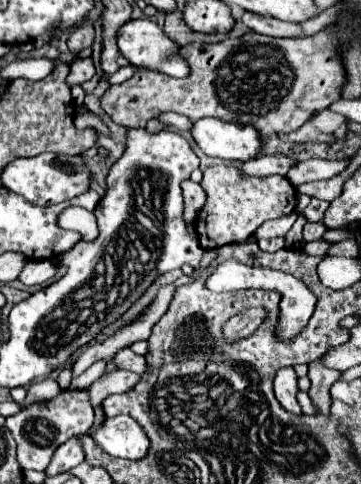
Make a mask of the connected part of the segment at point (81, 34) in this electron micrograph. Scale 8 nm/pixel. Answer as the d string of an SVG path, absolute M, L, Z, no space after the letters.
M86 20L82 26L78 26L78 28L70 34L70 38L68 38L68 48L70 48L70 52L78 54L80 50L90 48L92 44L94 44L94 26L92 26L90 20Z

